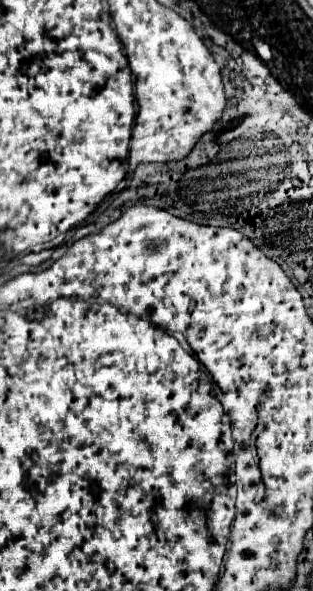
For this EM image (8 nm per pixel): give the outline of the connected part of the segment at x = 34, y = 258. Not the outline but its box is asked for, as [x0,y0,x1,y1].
[16,249,52,265]

